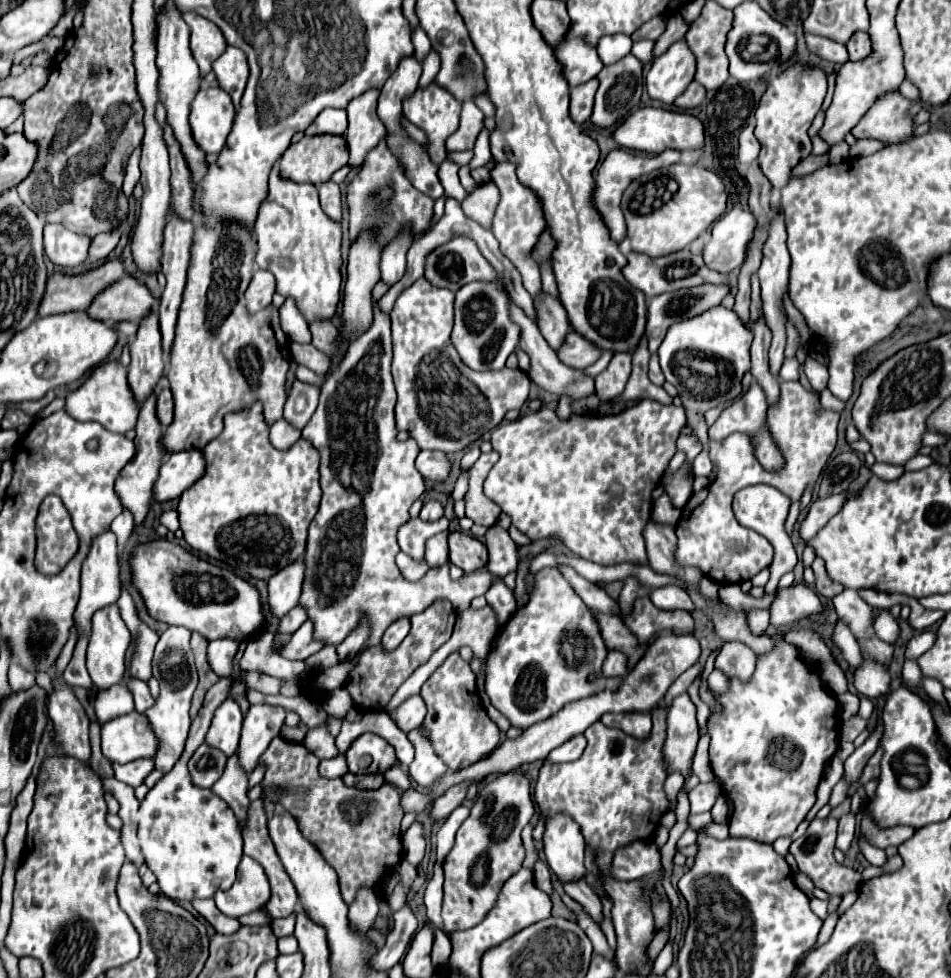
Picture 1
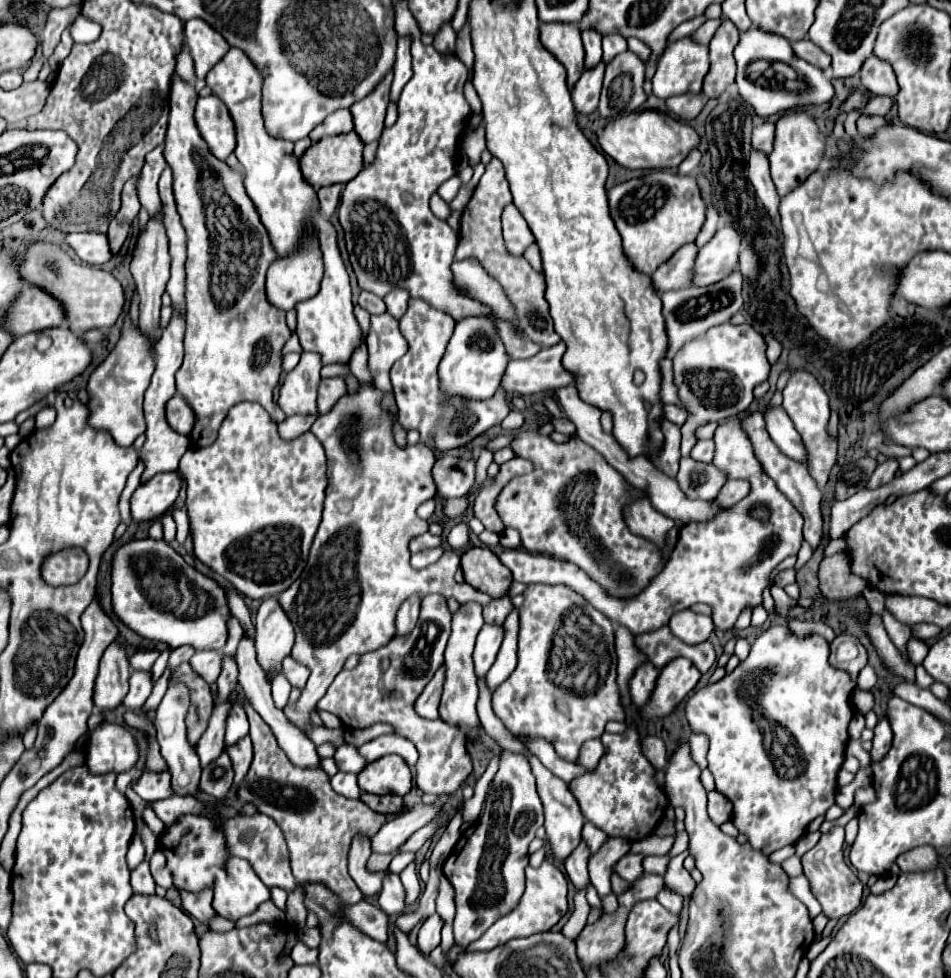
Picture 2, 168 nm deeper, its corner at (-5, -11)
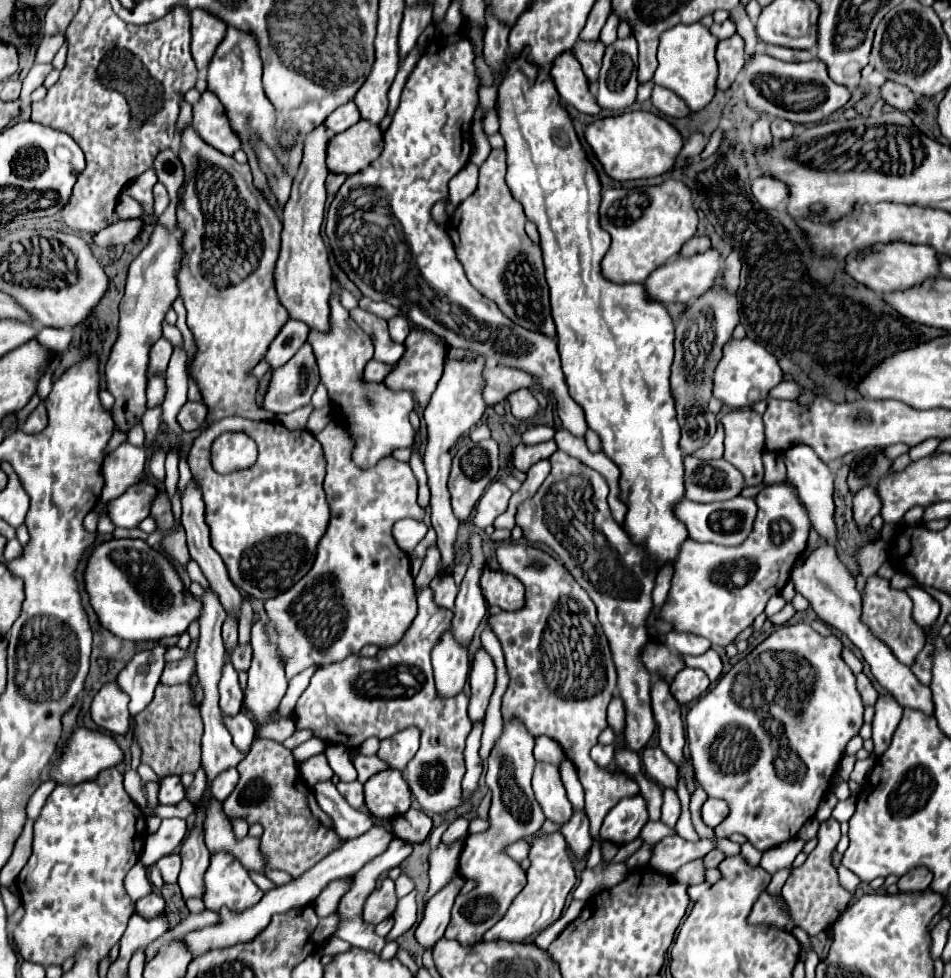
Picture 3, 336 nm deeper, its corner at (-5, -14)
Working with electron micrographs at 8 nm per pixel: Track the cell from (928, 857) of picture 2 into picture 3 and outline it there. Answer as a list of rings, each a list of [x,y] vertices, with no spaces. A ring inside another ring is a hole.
[[[915,868],[907,872],[907,876],[901,876],[897,884],[899,884],[899,890],[903,892],[923,892],[931,884],[931,880],[933,876],[931,872],[927,872],[927,868]]]

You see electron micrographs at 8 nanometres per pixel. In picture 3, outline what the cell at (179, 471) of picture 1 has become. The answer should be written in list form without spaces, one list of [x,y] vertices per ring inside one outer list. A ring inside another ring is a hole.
[[[149,482],[129,486],[121,496],[107,502],[107,514],[111,522],[119,528],[135,528],[143,518],[149,516],[147,508],[151,508],[151,496],[155,496],[157,488]]]

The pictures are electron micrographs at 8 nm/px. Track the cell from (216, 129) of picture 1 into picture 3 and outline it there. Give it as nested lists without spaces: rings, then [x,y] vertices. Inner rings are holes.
[[[203,92],[201,100],[193,104],[193,130],[213,148],[233,156],[241,148],[241,140],[229,124],[227,112],[213,92]]]

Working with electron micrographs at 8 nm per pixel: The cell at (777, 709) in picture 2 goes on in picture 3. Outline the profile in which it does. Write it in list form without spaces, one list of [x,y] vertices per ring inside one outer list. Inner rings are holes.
[[[809,624],[781,626],[691,706],[685,736],[695,778],[709,796],[723,798],[729,804],[729,816],[713,830],[717,838],[737,832],[747,836],[757,850],[765,852],[795,838],[799,828],[815,816],[845,754],[847,742],[863,726],[863,704],[855,688],[855,676],[841,658],[841,652],[843,644],[833,634],[821,636]],[[801,694],[809,694],[809,698],[805,700]],[[797,704],[799,710],[795,710]],[[753,750],[757,752],[755,762]]]

